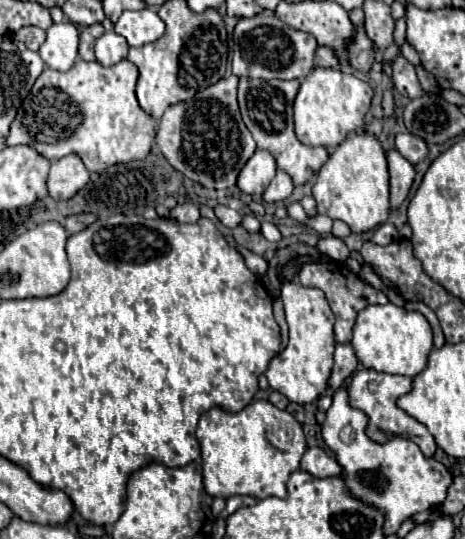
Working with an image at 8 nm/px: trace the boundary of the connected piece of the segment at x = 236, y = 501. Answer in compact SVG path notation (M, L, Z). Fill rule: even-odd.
M231 496L227 498L227 514L233 514L241 506L253 506L257 500L253 496Z

